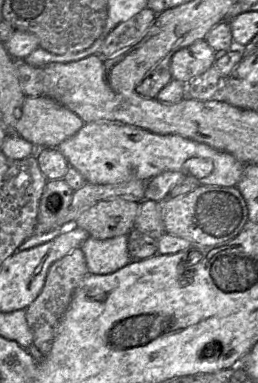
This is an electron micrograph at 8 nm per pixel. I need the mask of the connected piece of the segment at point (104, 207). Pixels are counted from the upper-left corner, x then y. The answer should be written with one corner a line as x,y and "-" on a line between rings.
123,198
102,200
83,211
75,220
76,226
86,230
90,237
104,240
120,235
129,235
135,226
135,220
139,212
139,203

